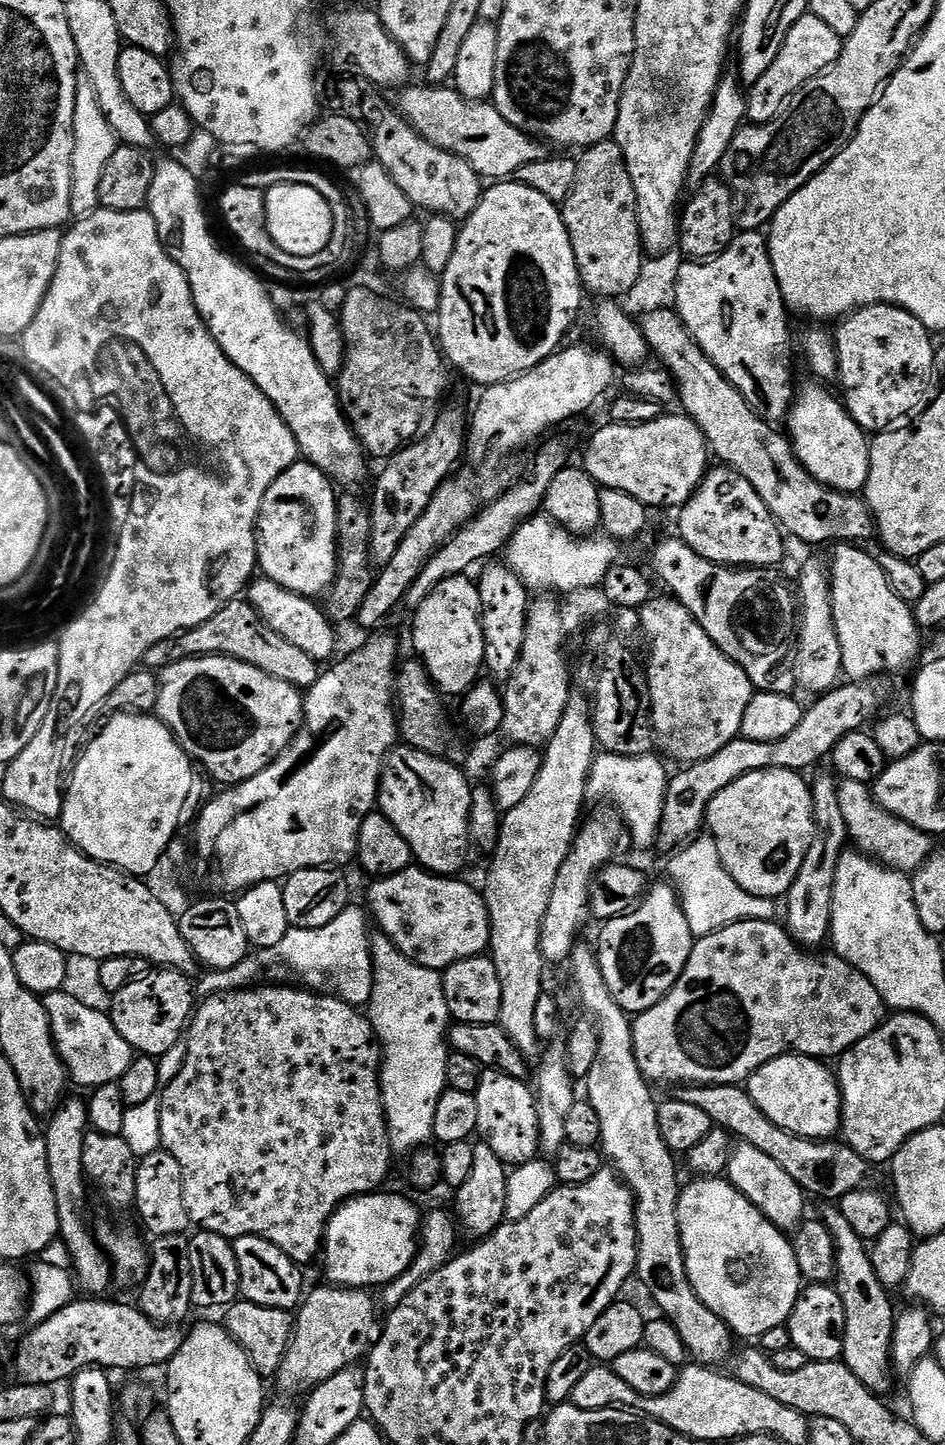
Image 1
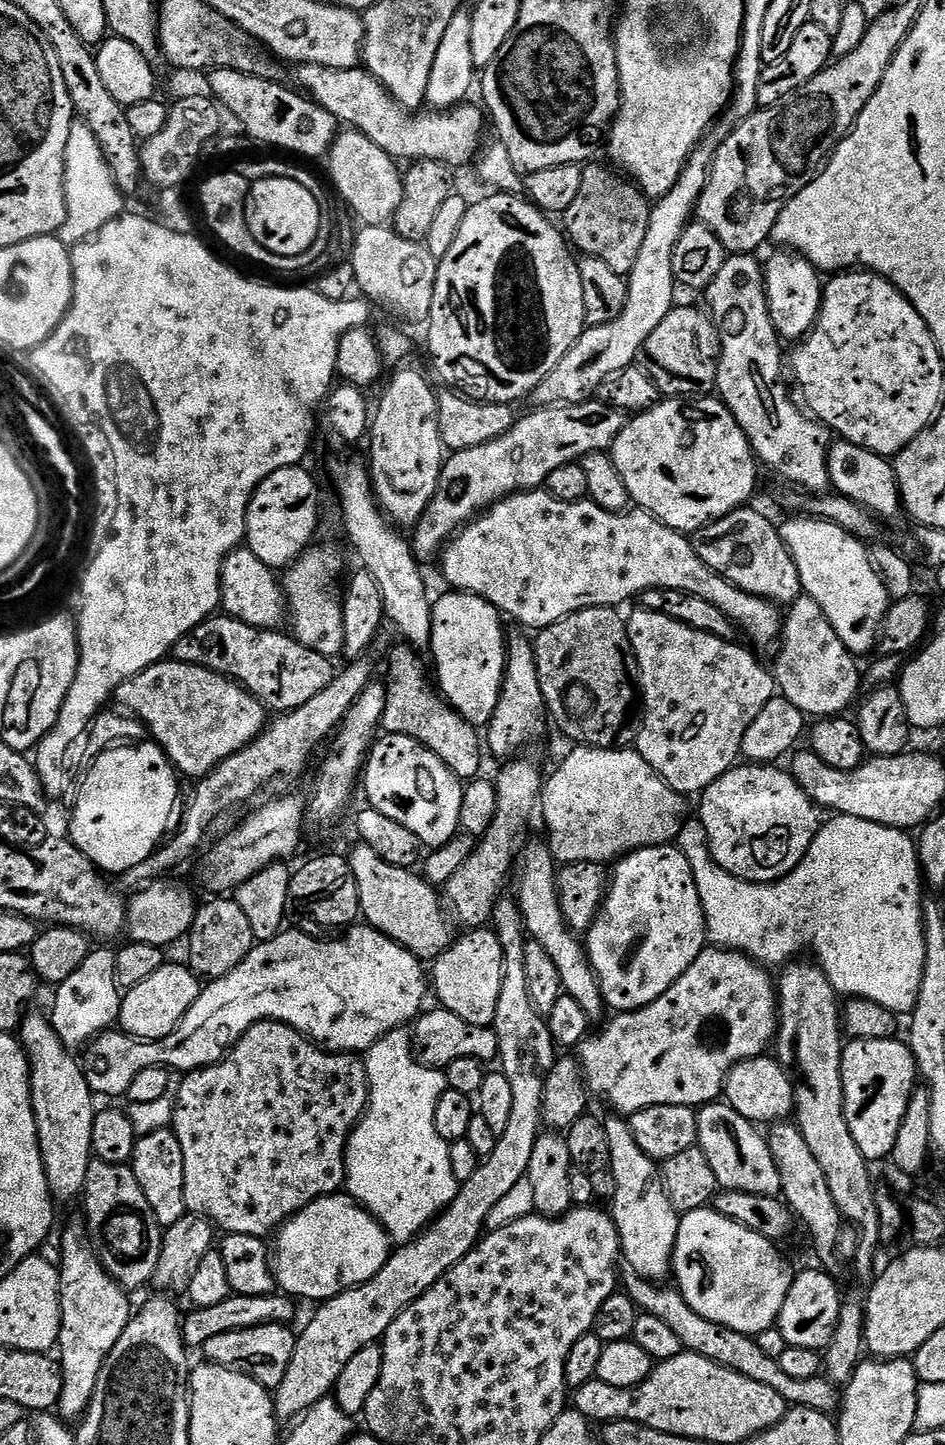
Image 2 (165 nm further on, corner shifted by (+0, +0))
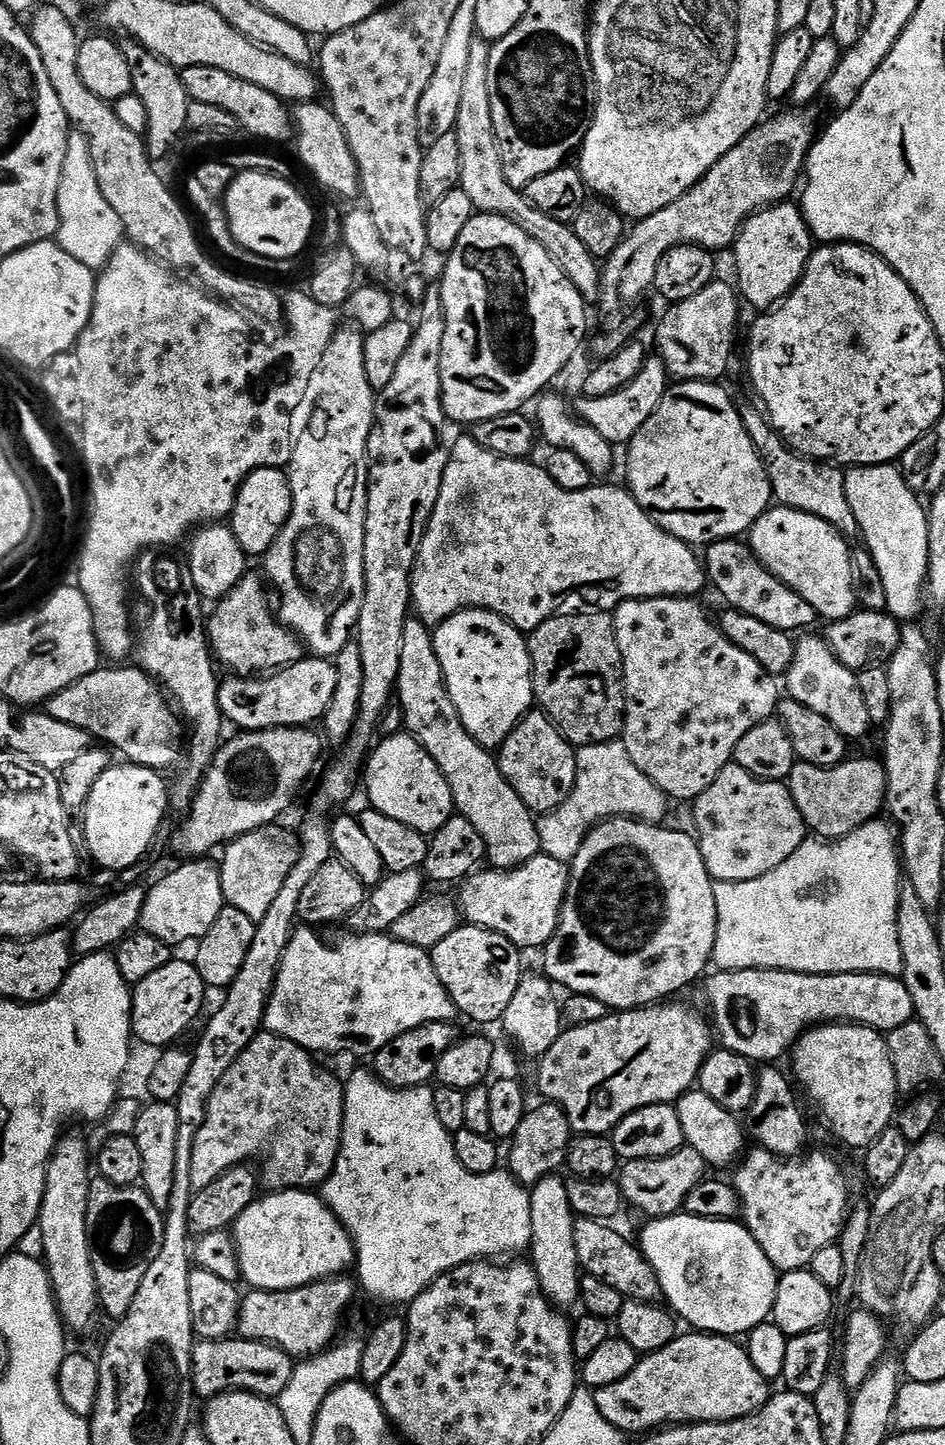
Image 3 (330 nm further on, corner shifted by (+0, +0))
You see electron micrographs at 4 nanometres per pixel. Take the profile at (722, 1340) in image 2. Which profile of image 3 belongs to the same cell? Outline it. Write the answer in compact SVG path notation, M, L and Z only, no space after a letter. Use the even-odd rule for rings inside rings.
M577 1219L574 1226L574 1250L578 1250L580 1271L584 1276L598 1278L598 1282L606 1282L606 1286L618 1290L625 1301L640 1300L644 1304L655 1304L661 1299L658 1274L650 1266L635 1243L632 1244L612 1226L599 1220Z

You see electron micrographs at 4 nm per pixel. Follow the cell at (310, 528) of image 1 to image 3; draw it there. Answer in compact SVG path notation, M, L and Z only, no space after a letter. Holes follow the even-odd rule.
M259 468L244 479L240 493L236 495L236 504L232 507L230 527L249 558L260 558L267 553L290 518L291 509L292 491L287 471L278 468Z

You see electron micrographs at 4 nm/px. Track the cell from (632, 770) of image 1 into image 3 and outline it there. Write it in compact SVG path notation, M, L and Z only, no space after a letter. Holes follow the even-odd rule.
M620 740L601 744L585 744L576 753L576 781L572 793L552 812L543 813L536 821L540 851L550 858L571 862L584 845L588 833L601 820L627 816L659 824L668 812L669 797L630 758L626 746Z

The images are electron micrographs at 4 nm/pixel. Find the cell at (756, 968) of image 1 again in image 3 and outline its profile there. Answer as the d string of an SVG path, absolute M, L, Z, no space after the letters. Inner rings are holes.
M657 1002L647 1008L616 1010L598 1022L565 1027L560 1033L558 1042L554 1042L554 1046L550 1046L550 1050L546 1050L546 1054L539 1057L540 1069L536 1072L536 1084L540 1087L541 1094L544 1095L541 1097L561 1108L570 1122L573 1133L582 1136L602 1136L611 1133L612 1129L618 1126L618 1122L622 1122L622 1118L629 1116L634 1109L654 1106L655 1104L672 1104L699 1081L704 1060L714 1048L713 1029L710 1027L709 1021L705 1017L703 1020L694 1009L687 1008L684 1004L672 1003L676 1002Z

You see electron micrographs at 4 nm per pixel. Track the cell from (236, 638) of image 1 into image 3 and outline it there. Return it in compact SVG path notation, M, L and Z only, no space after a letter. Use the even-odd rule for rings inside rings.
M305 658L294 662L290 666L273 671L271 674L260 674L255 678L251 676L237 676L235 674L229 675L227 678L229 680L225 680L224 678L219 681L219 688L217 690L218 706L221 708L223 719L229 725L232 723L236 727L236 730L246 732L261 732L262 730L270 730L271 728L303 728L305 726L315 725L315 720L316 723L323 721L326 710L330 706L330 698L334 698L334 689L338 686L338 670L336 669L335 663L328 658Z

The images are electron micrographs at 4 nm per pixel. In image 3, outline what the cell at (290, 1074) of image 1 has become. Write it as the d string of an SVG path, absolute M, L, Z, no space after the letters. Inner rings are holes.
M267 1030L261 1031L259 1036L252 1039L250 1046L246 1046L246 1050L242 1050L242 1054L238 1054L234 1066L230 1066L230 1070L226 1070L226 1074L222 1074L222 1082L218 1082L218 1086L214 1086L214 1094L210 1094L210 1102L206 1106L206 1118L202 1122L202 1130L198 1130L198 1134L194 1138L194 1158L190 1158L190 1182L193 1189L199 1190L210 1186L210 1182L214 1182L230 1169L247 1165L248 1159L258 1155L268 1143L268 1157L264 1160L264 1176L262 1172L262 1184L263 1187L265 1184L268 1192L282 1192L286 1188L316 1190L327 1182L340 1153L340 1139L344 1129L344 1086L341 1077L338 1078L334 1073L319 1068L312 1060L315 1060L313 1053Z

